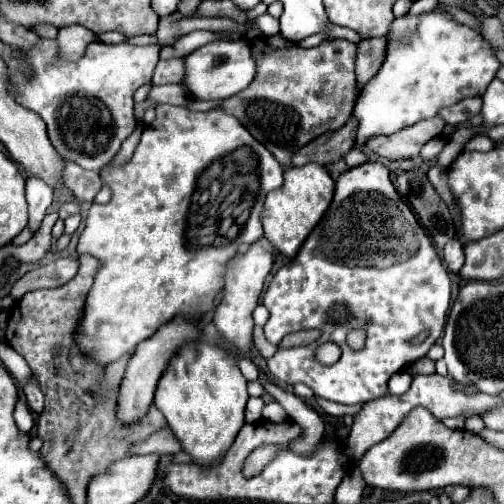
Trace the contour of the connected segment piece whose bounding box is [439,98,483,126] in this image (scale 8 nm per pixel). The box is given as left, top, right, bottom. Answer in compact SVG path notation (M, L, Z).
M465 98L465 100L457 102L457 104L451 106L451 108L443 108L443 110L439 112L439 116L443 116L447 124L457 126L457 124L467 122L467 120L471 120L473 116L477 116L477 114L481 112L481 104L483 104L481 98L475 98L475 102L473 102L473 98Z

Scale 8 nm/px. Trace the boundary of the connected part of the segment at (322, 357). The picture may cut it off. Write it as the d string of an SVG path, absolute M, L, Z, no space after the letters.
M328 342L319 346L315 352L315 357L318 362L323 365L335 364L341 356L341 349L337 344Z

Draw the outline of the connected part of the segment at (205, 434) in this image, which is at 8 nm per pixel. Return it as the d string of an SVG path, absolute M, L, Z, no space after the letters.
M203 342L183 346L161 376L153 400L171 432L181 442L183 452L205 468L225 456L245 424L243 412L249 400L247 380L231 356L229 350Z

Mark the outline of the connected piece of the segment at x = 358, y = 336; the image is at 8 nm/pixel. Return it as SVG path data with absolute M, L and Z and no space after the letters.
M355 329L352 330L346 338L346 341L348 345L353 349L353 350L360 350L364 347L366 340L366 333L364 330L361 329Z

